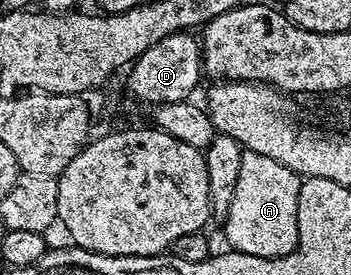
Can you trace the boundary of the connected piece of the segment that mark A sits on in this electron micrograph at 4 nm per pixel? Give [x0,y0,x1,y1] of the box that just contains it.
[223,150,302,259]

